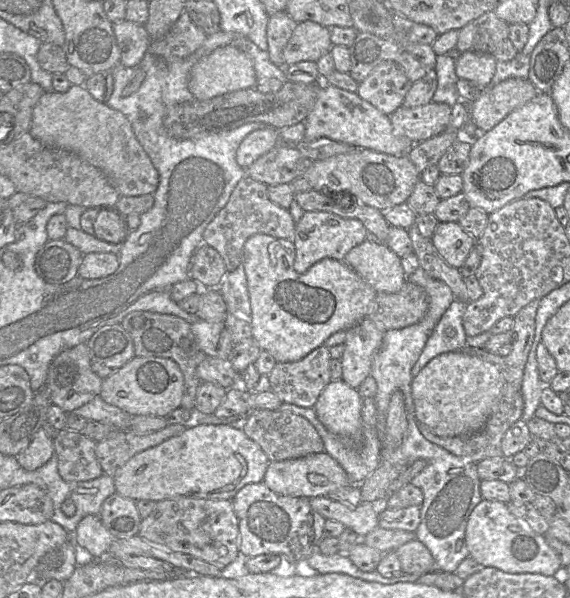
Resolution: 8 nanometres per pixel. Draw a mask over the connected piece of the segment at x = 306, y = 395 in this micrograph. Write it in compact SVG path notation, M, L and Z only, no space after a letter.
M320 346L299 361L277 363L268 376L271 391L282 403L313 408L321 392L331 382L330 360L329 349Z

